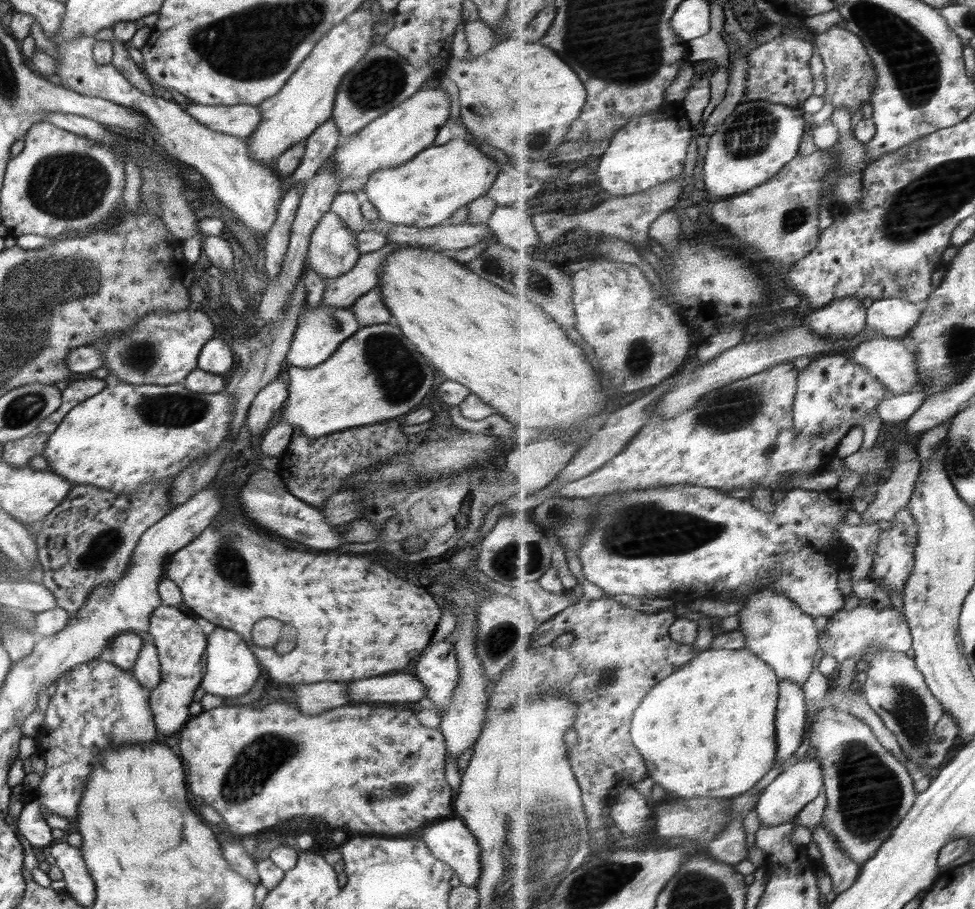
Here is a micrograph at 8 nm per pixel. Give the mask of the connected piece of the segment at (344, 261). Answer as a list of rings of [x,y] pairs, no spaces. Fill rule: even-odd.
[[[329,210],[312,230],[306,261],[325,279],[331,280],[339,277],[354,267],[361,255],[356,247],[356,234],[356,231],[352,231],[344,225],[344,221],[338,218],[336,213]]]

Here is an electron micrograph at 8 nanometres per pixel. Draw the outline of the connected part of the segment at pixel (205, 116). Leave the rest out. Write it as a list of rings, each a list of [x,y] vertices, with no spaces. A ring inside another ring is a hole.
[[[191,102],[184,109],[202,125],[243,140],[256,130],[262,120],[260,109],[249,104],[204,106]]]

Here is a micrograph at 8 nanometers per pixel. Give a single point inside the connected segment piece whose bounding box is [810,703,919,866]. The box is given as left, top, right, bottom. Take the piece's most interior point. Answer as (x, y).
(870, 791)

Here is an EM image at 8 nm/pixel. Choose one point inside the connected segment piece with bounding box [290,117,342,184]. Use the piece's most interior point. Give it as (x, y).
(321, 144)

